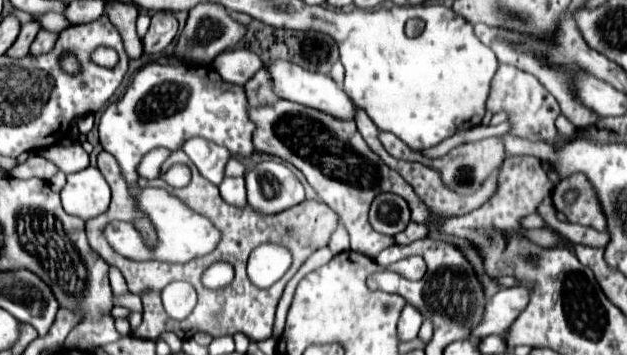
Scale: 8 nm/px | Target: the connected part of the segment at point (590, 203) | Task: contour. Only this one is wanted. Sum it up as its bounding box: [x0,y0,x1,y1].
[552,174,606,230]

